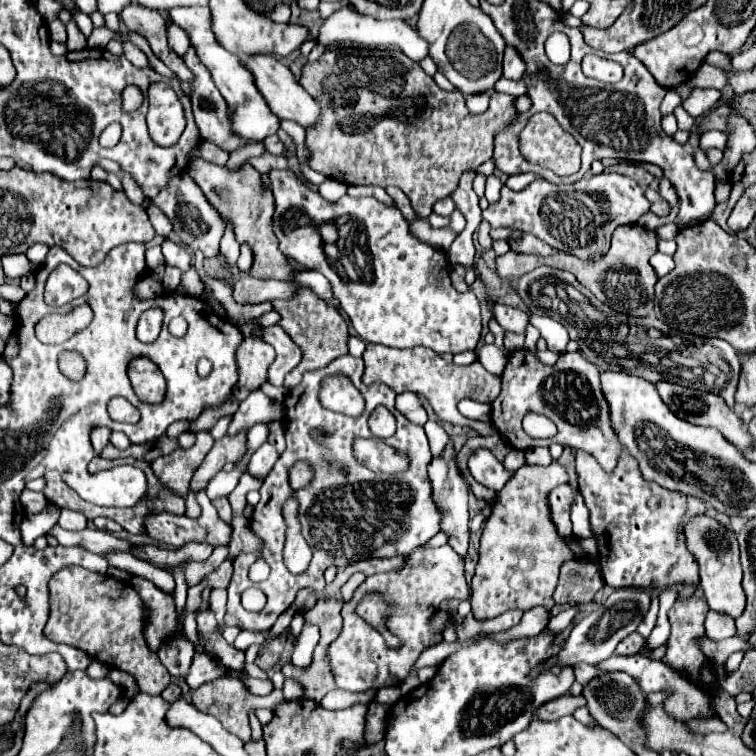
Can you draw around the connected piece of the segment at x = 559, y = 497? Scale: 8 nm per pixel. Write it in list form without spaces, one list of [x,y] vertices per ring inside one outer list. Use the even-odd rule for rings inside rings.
[[[559,485],[547,495],[547,505],[551,509],[551,521],[555,521],[555,529],[561,535],[571,535],[571,521],[569,521],[569,505],[575,497],[575,489],[571,485]]]

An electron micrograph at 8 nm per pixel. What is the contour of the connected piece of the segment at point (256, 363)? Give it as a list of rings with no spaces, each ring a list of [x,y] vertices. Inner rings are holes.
[[[247,337],[237,351],[239,381],[233,389],[233,395],[243,401],[253,389],[261,387],[267,381],[267,369],[275,359],[275,349],[261,339]]]

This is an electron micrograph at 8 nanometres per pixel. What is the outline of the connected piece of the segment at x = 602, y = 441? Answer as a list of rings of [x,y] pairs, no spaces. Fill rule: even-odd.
[[[527,349],[511,351],[509,355],[509,397],[495,399],[491,421],[513,449],[525,451],[531,447],[547,447],[551,443],[559,443],[563,447],[569,445],[575,451],[591,453],[605,471],[611,471],[615,467],[617,457],[623,449],[609,425],[609,407],[599,387],[599,371],[579,351],[561,353],[559,361],[553,367],[543,365],[537,359],[537,355]],[[527,413],[539,413],[539,415],[549,417],[557,425],[559,433],[551,439],[529,437],[521,425]]]

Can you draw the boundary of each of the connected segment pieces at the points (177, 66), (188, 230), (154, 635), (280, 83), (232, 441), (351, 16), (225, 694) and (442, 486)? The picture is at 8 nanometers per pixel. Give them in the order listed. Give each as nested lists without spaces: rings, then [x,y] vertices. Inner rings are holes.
[[[137,3],[125,7],[121,11],[121,21],[125,23],[125,27],[129,31],[137,31],[139,35],[143,35],[153,53],[171,69],[175,71],[175,75],[187,83],[191,83],[195,79],[195,75],[187,69],[187,65],[183,65],[183,59],[169,47],[167,43],[167,23],[161,17],[159,11],[141,7]]]
[[[185,171],[179,173],[179,177],[173,177],[167,183],[167,189],[161,189],[159,195],[153,199],[153,203],[161,207],[165,215],[171,219],[173,231],[183,245],[187,245],[191,251],[203,251],[205,257],[219,255],[219,241],[225,229],[225,223],[221,221],[219,213],[207,203],[203,191],[195,185],[195,181]]]
[[[133,577],[131,585],[137,589],[137,593],[141,595],[143,603],[151,615],[147,619],[145,637],[147,637],[149,649],[157,653],[159,645],[163,645],[163,641],[181,633],[179,623],[175,619],[175,599],[169,593],[161,591],[155,583],[151,583],[149,579],[143,579],[143,577]]]
[[[249,55],[247,59],[241,59],[243,67],[247,67],[249,73],[253,73],[255,77],[255,85],[259,89],[259,93],[265,97],[269,109],[283,119],[293,119],[297,123],[301,123],[303,127],[311,127],[317,117],[319,117],[319,105],[315,103],[315,99],[297,83],[295,75],[289,71],[287,65],[283,65],[281,61],[277,61],[273,55]]]
[[[245,433],[215,441],[213,449],[207,453],[205,461],[199,465],[199,469],[191,479],[191,491],[199,493],[201,489],[207,489],[207,483],[221,471],[221,467],[225,463],[237,461],[243,453],[245,453]]]
[[[343,7],[341,11],[333,13],[329,19],[325,19],[323,27],[321,27],[321,35],[317,39],[319,43],[335,46],[363,46],[368,48],[377,48],[387,45],[396,45],[400,48],[409,59],[413,61],[423,61],[423,57],[427,57],[427,41],[421,39],[417,35],[417,31],[407,25],[405,21],[377,21],[369,15],[361,15],[355,9]]]
[[[275,671],[272,676],[273,691],[271,691],[267,697],[255,697],[255,695],[251,695],[237,679],[223,675],[223,677],[219,677],[219,679],[215,679],[215,681],[209,681],[209,683],[205,683],[205,685],[201,685],[197,691],[193,691],[193,693],[191,693],[191,701],[193,701],[193,705],[195,705],[199,711],[217,717],[229,733],[237,735],[243,743],[247,743],[247,741],[251,739],[251,727],[249,727],[247,711],[256,710],[258,708],[274,710],[277,705],[285,701],[285,697],[283,697],[284,675],[281,671]]]
[[[451,443],[447,445],[447,449],[441,457],[435,457],[429,463],[429,481],[431,481],[431,497],[433,497],[433,501],[439,509],[439,515],[441,515],[439,529],[449,535],[449,545],[461,557],[465,557],[467,555],[467,545],[469,545],[469,513],[467,513],[469,491],[467,491],[465,479],[459,475],[459,469],[455,465],[455,451],[453,451]]]

